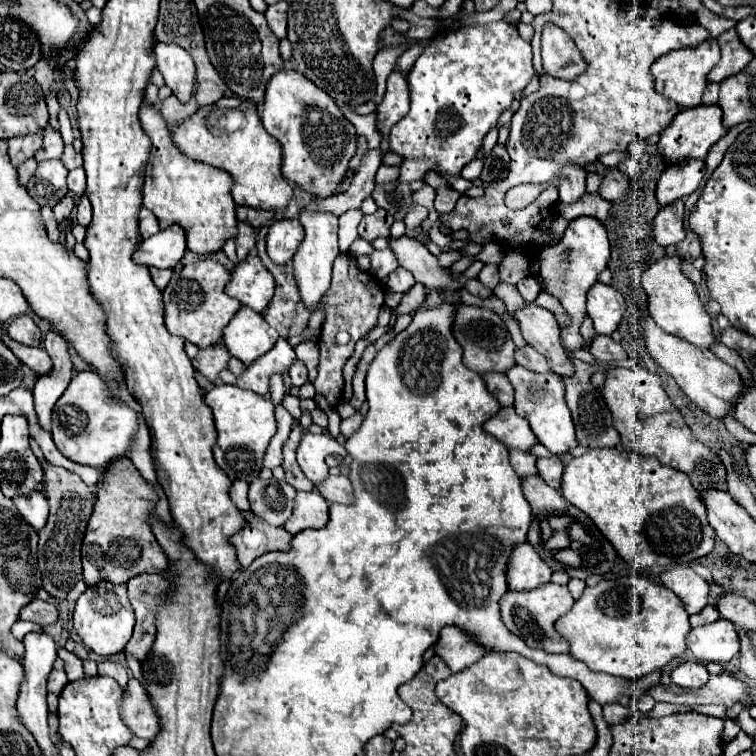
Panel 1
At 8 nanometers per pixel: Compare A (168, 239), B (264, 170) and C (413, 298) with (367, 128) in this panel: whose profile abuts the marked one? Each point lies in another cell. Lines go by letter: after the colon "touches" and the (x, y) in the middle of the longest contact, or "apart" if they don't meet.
A: apart
B: apart
C: apart

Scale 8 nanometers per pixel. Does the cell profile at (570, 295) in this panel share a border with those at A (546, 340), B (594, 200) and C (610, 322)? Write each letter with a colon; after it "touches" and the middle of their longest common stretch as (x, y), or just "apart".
A: touches (561, 342)
B: touches (589, 216)
C: touches (586, 297)

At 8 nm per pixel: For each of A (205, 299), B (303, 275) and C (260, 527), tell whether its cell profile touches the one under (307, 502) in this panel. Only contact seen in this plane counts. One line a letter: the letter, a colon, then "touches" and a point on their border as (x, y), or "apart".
A: apart
B: apart
C: touches (287, 531)

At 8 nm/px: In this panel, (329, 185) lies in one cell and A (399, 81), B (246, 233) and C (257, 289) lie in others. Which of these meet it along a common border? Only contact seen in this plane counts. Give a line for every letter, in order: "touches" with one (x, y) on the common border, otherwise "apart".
A: apart
B: apart
C: apart

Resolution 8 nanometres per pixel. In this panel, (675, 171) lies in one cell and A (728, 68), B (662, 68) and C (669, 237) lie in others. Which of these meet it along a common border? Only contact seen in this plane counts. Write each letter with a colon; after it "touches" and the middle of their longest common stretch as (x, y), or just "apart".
A: apart
B: apart
C: touches (673, 203)

